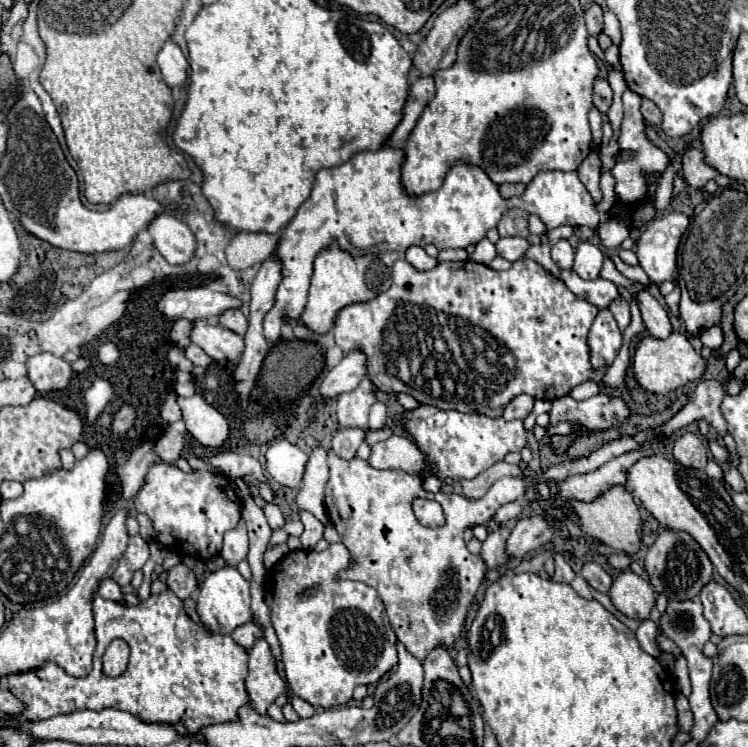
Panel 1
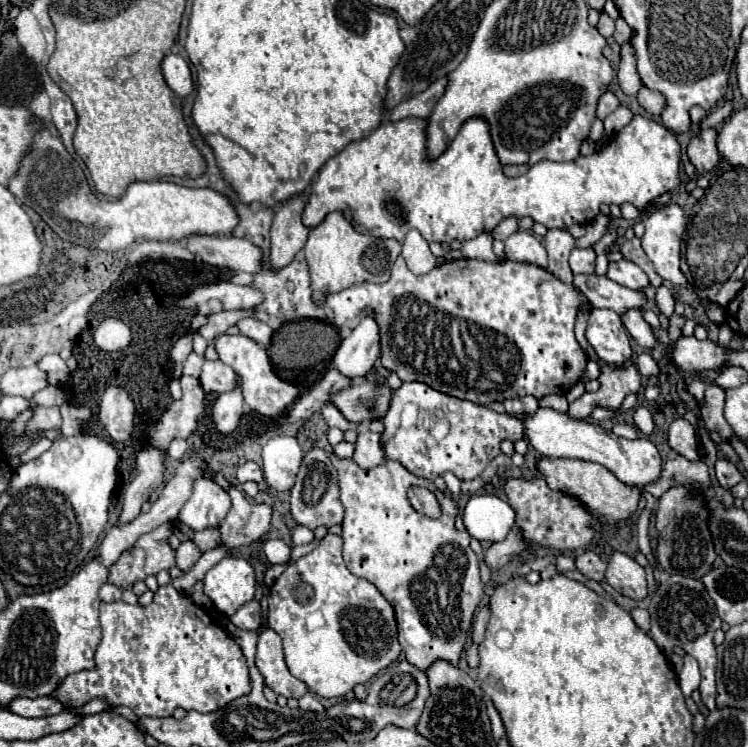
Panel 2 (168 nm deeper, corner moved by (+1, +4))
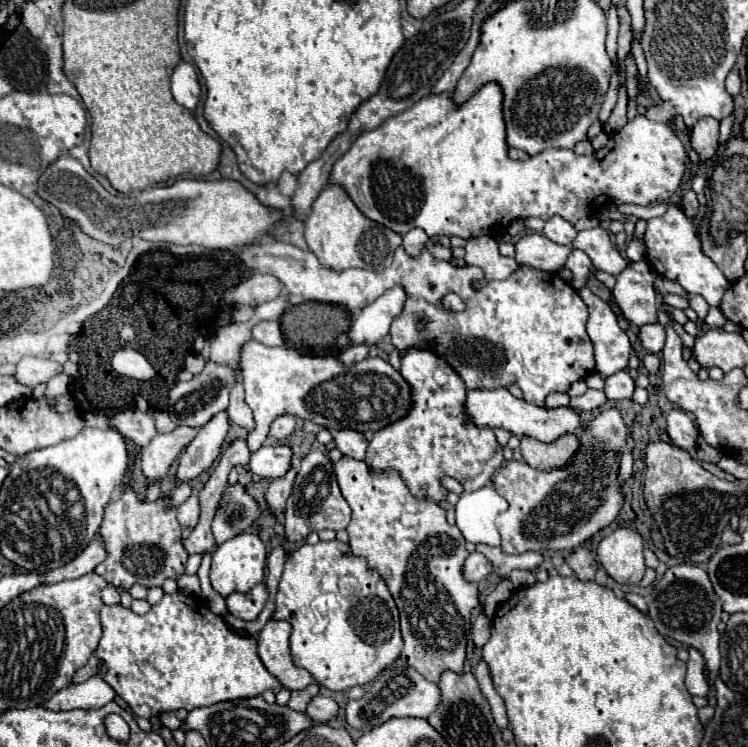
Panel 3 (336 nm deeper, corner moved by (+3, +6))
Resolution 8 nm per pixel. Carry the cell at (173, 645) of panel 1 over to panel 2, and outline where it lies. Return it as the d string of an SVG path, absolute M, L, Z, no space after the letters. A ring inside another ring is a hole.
M172 585L160 587L148 607L128 605L124 601L102 603L100 625L102 641L96 649L96 667L68 675L54 691L54 697L68 707L80 707L88 699L104 697L112 705L130 707L138 717L172 717L176 707L210 713L252 691L246 657L236 641L228 637L228 633L218 627L202 607L194 605L186 593L174 589Z

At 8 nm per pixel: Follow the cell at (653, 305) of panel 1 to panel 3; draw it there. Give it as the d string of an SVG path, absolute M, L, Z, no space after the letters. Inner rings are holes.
M604 227L580 231L576 235L576 239L572 241L572 247L584 251L592 259L592 265L596 269L606 271L614 277L618 273L622 273L622 269L626 269L626 265L628 265L628 261L616 251L616 247Z

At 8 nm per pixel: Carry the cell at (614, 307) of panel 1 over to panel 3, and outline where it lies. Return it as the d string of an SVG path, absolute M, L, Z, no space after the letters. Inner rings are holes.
M654 323L654 325L642 325L640 327L640 341L642 341L642 347L654 355L658 355L664 347L664 341L666 341L666 335L664 335L664 327L660 323Z

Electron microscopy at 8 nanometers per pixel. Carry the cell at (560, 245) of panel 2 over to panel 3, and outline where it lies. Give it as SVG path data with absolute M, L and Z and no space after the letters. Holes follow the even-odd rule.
M556 215L556 217L552 217L550 221L546 221L546 225L544 225L544 235L546 235L550 241L558 243L558 245L570 247L572 241L574 241L574 237L576 237L576 229L574 229L566 219L562 219L562 217Z

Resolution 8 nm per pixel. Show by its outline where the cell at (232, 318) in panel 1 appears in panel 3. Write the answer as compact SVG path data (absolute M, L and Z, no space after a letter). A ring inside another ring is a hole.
M260 321L252 327L252 337L264 345L284 345L280 323L276 321Z

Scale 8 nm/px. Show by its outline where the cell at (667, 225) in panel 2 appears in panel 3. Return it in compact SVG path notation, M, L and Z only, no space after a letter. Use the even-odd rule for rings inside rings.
M670 205L662 217L648 219L642 241L648 249L646 259L656 273L680 283L692 295L702 295L710 307L720 307L722 295L726 293L730 283L726 281L722 271L706 255L702 255L694 225L678 205Z

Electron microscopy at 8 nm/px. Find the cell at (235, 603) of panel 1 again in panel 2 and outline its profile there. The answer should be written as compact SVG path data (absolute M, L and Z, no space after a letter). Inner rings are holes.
M224 557L204 577L204 593L218 611L232 617L238 607L254 599L256 571L244 557Z

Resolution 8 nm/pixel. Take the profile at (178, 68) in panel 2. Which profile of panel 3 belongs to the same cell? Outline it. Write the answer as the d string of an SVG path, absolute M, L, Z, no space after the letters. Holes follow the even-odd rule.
M180 61L172 71L172 95L186 109L194 109L198 105L200 83L194 67L186 61Z

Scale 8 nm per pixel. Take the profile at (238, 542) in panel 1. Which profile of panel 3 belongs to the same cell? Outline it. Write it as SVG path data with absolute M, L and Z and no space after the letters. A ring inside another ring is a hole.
M290 469L284 477L270 481L270 487L266 491L266 503L268 503L268 509L272 511L272 515L278 515L280 511L284 511L286 499L290 497L290 491L292 491L294 477L296 477L296 471Z

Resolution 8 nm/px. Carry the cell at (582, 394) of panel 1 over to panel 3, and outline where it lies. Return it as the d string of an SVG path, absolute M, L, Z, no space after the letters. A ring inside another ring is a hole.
M620 371L620 373L614 373L612 377L608 377L604 381L604 393L608 399L628 399L632 397L632 391L634 391L634 381L628 373Z

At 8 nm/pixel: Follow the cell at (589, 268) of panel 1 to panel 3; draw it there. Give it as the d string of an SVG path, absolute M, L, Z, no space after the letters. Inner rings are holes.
M572 249L570 257L566 259L566 269L570 269L574 273L574 289L582 289L586 285L586 279L590 275L590 269L592 269L592 261L588 259L588 255L584 251L578 251L578 249Z

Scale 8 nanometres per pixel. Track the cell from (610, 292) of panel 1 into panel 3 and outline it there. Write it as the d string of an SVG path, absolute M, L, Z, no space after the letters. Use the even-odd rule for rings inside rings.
M648 261L630 263L626 271L622 271L612 289L612 297L616 305L622 309L628 323L646 325L656 323L656 291L654 291L654 269Z

